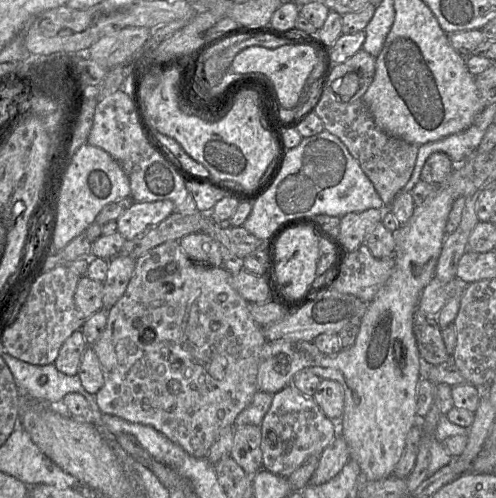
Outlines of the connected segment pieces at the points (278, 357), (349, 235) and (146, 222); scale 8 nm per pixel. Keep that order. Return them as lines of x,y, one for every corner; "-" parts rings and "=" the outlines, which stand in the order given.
465,160
463,163
459,165
454,165
453,171
448,177
448,179
439,186
439,189
429,195
425,201
420,206
416,206
414,212
410,219
404,226
396,228
393,232
393,238
395,241
395,250
394,250
394,259
395,265
391,276
386,281
384,286
379,290
376,296
369,302
367,310
362,317
359,325
359,332
356,337
355,343
347,348
342,349
336,355
327,355
322,353
313,342
297,340
297,339
279,339
274,341
267,341
263,346
260,352
259,366
258,366
258,388
259,391
268,392
271,394
275,394
276,392
282,390
284,387
291,384
293,376
305,369
308,368
314,374
319,376
322,379
330,379
335,380
341,384
344,390
344,411
342,415
342,437
345,439
350,453
350,459
354,460
360,467
362,480
363,481
377,481
380,479
387,478
392,475
392,472
400,460
406,442
406,437
409,430
416,424
416,401
417,401
417,385
420,380
420,356
416,344
415,335
413,333
413,315
415,310
418,308
418,303
420,299
420,295
423,289
428,285
428,283
434,278
435,270
437,266
437,262
442,250
443,242
447,236
445,227
448,220
449,213
452,209
452,205
454,201
461,197
467,197
472,192
472,183
475,177
475,170
473,164
470,160
=
368,209
363,212
352,212
341,217
340,233
336,239
341,243
347,255
360,247
375,226
382,222
384,212
382,209
=
171,200
135,202
117,219
117,231
132,240
147,229
157,225
175,211

